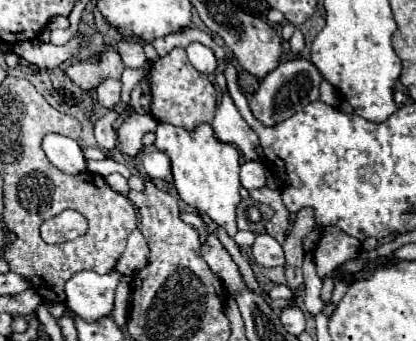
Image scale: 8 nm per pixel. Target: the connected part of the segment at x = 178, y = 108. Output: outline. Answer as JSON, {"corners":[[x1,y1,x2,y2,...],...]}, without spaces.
{"corners":[[175,48,167,56,155,60,149,70,147,82,151,86,151,116,157,122,167,122,185,130,195,130,199,124,213,122,217,108,215,86,207,80,205,74,191,66,183,48]]}

